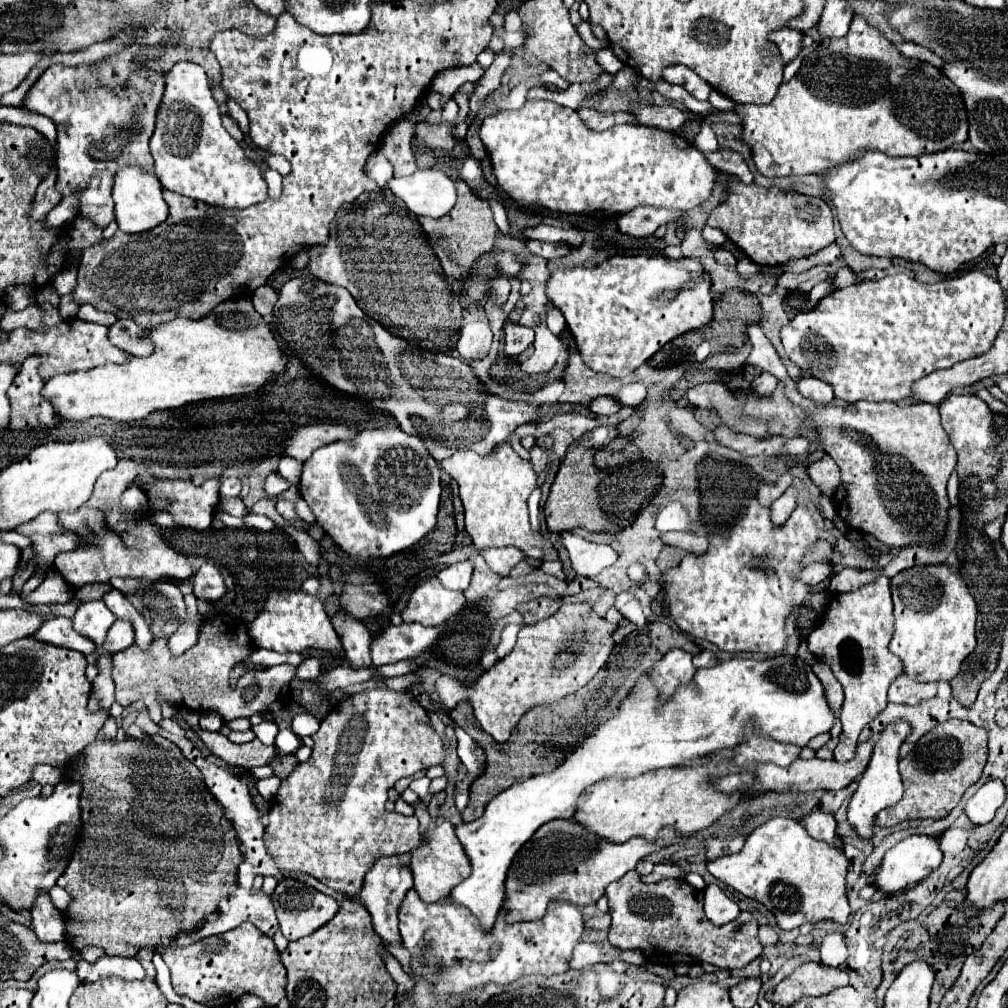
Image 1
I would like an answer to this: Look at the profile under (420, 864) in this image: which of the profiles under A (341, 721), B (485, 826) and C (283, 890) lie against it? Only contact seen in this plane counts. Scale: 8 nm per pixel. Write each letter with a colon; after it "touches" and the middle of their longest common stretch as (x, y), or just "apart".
A: touches (418, 843)
B: touches (466, 856)
C: apart

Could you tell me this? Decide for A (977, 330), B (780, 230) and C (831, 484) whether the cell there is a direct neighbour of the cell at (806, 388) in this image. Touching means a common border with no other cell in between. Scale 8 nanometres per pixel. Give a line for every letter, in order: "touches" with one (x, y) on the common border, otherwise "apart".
A: touches (827, 383)
B: apart
C: apart

